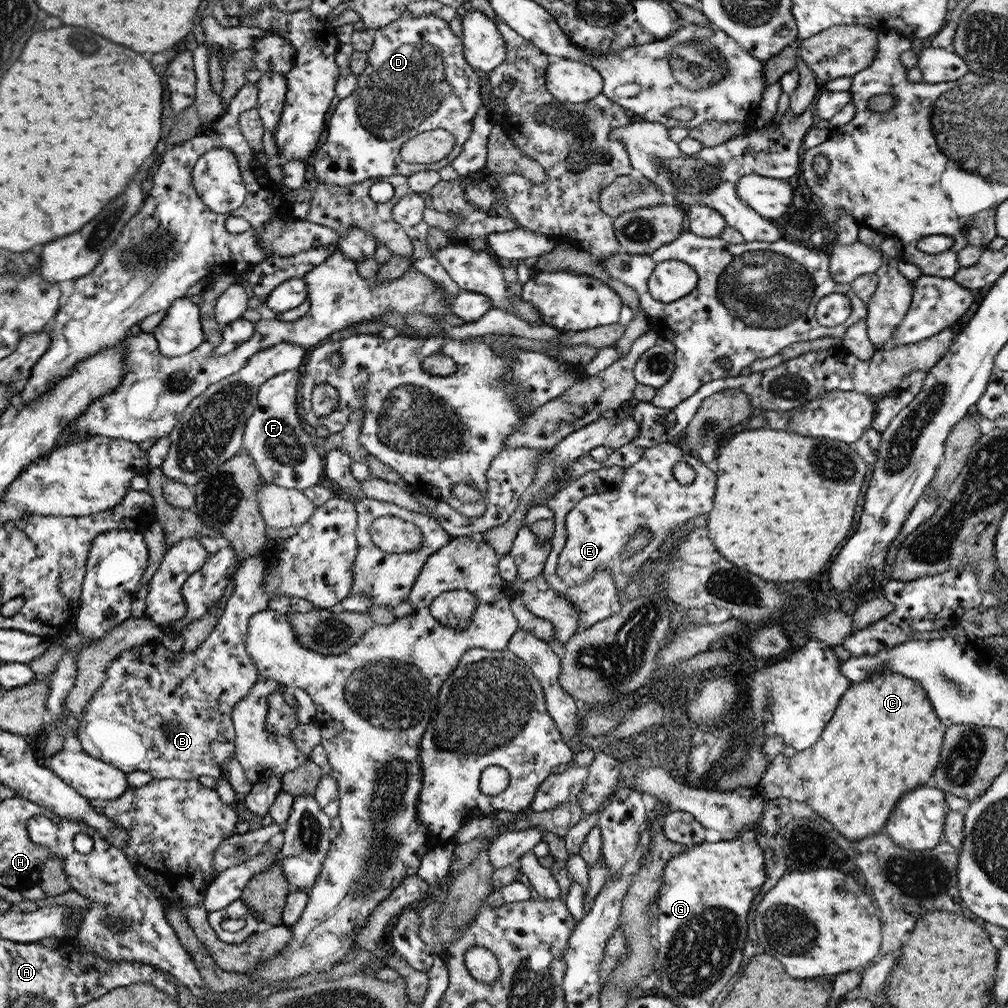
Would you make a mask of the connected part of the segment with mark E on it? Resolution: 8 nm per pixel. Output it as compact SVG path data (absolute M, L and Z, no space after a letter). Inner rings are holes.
M678 442L663 443L644 451L644 454L625 469L622 480L612 490L584 496L566 515L566 542L556 574L568 586L578 586L590 580L597 572L607 571L614 580L618 596L632 583L642 588L642 569L660 545L675 531L681 534L692 525L695 516L708 514L714 502L716 476L712 470ZM685 462L696 471L692 484L682 484L674 478L674 465ZM643 527L651 532L651 539L635 555L628 556L629 540ZM608 569L608 570L607 570Z

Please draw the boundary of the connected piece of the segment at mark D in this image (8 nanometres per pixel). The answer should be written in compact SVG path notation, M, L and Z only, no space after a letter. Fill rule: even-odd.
M410 7L398 20L375 30L371 49L367 52L366 68L357 76L357 87L347 98L338 100L328 122L324 142L313 152L315 181L323 180L330 186L351 186L366 179L411 174L431 169L440 170L451 163L462 151L462 145L472 132L472 119L485 102L482 100L481 81L463 55L463 40L449 27L449 22L432 13L416 16ZM444 128L455 136L455 144L448 156L431 164L409 163L401 159L402 145L419 132Z

